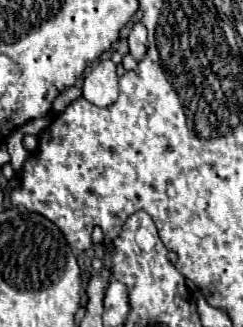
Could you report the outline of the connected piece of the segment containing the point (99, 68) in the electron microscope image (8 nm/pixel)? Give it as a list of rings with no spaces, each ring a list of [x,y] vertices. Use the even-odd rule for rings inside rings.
[[[101,59],[91,67],[83,81],[83,97],[97,107],[109,107],[111,103],[115,103],[117,93],[119,79],[115,73],[115,63],[111,59]]]

